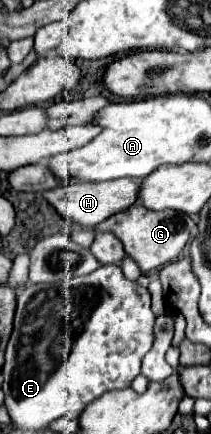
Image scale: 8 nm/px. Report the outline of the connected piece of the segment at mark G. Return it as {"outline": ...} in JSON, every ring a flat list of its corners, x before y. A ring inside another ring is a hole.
{"outline":[[135,203,129,209,111,215,107,221,99,223,95,227,99,233,113,233,121,243,125,253,139,265,141,273,147,273,151,269,163,267,165,263,173,261,179,251,185,247,189,239,189,227,187,227,187,215,179,211,147,211,143,205]]}

